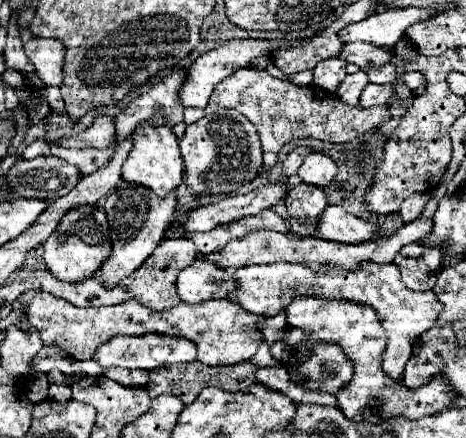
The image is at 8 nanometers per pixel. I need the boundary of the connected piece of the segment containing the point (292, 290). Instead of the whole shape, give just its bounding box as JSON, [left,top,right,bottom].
[228,263,442,381]

